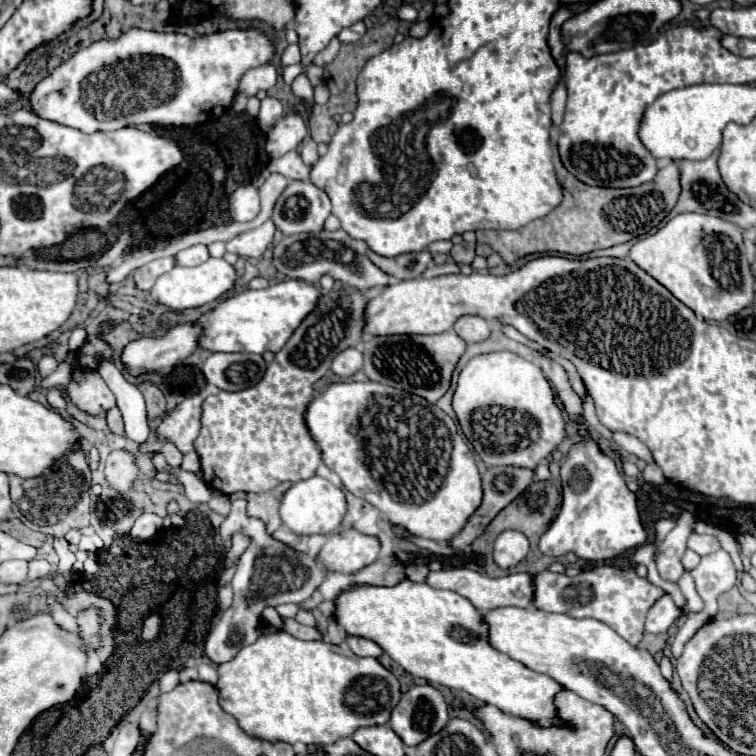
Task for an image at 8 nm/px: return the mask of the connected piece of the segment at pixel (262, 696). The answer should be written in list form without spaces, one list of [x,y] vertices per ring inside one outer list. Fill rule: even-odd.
[[[287,631],[261,635],[253,645],[243,647],[237,657],[217,667],[219,703],[231,713],[241,729],[251,737],[285,743],[335,743],[339,737],[351,737],[357,727],[385,725],[393,707],[401,699],[397,677],[387,671],[375,657],[341,655],[327,641],[303,641]]]

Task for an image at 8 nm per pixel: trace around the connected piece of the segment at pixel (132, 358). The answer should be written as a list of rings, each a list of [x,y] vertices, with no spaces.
[[[183,323],[173,327],[171,331],[167,331],[165,335],[159,337],[139,337],[135,341],[129,341],[121,353],[121,363],[125,367],[125,371],[133,377],[145,375],[145,373],[162,373],[171,372],[172,369],[181,363],[185,357],[189,357],[195,349],[197,349],[197,341],[199,341],[201,329]]]

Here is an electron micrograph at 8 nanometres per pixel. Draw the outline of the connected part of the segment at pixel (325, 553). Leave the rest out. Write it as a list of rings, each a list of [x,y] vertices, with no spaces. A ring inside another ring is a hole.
[[[347,529],[327,539],[319,551],[319,561],[327,571],[351,575],[373,563],[379,555],[379,549],[381,545],[377,539],[355,529]]]

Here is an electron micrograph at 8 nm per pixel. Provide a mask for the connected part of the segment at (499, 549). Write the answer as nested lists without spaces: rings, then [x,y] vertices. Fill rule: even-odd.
[[[503,531],[493,547],[495,561],[521,561],[529,551],[529,541],[519,531]]]

